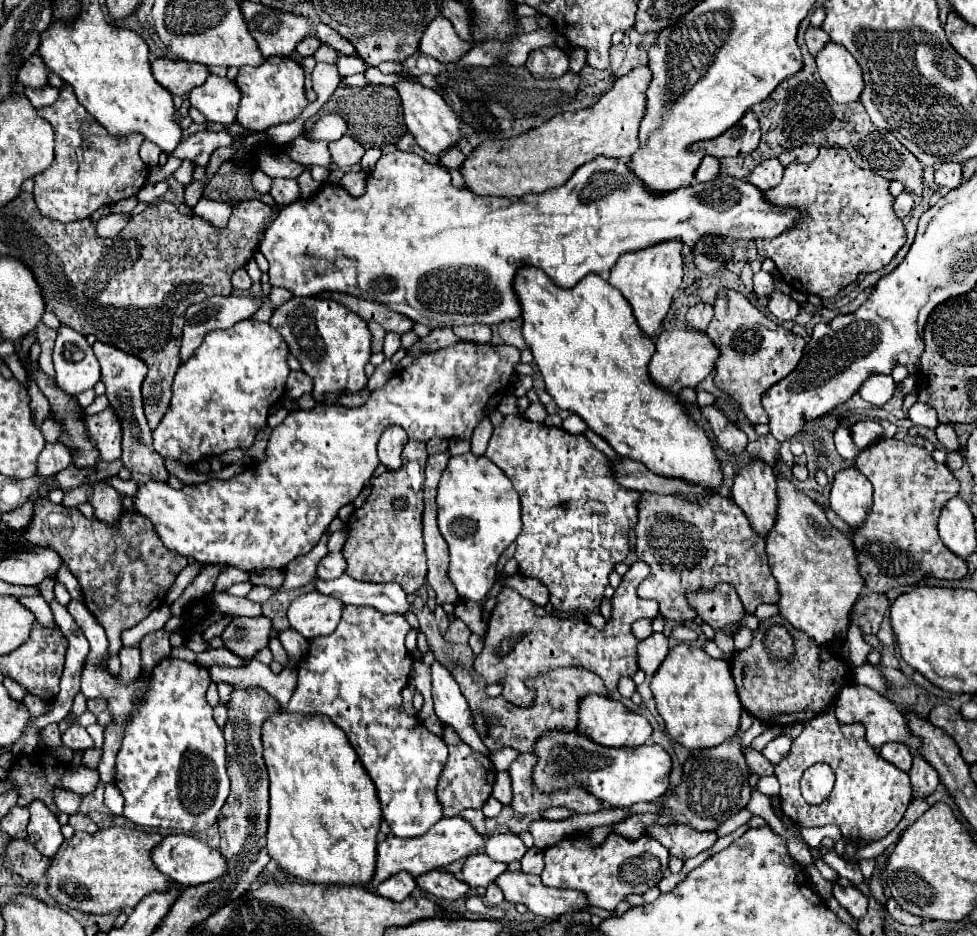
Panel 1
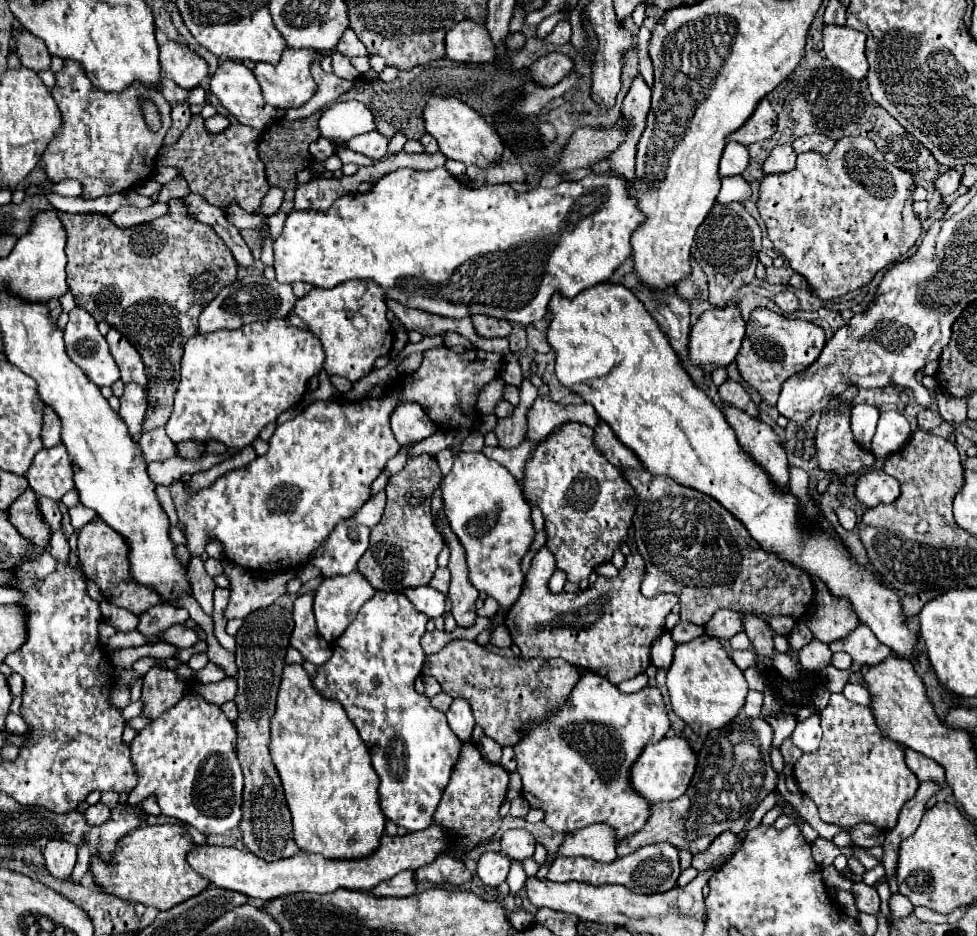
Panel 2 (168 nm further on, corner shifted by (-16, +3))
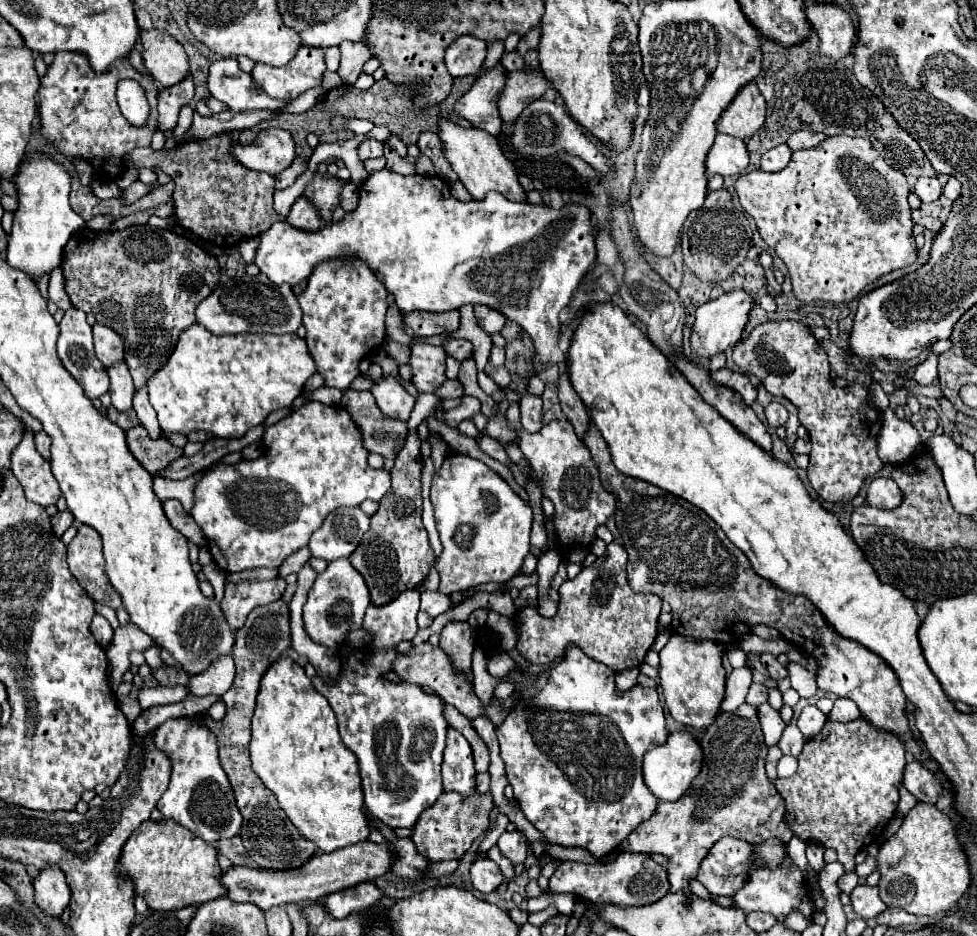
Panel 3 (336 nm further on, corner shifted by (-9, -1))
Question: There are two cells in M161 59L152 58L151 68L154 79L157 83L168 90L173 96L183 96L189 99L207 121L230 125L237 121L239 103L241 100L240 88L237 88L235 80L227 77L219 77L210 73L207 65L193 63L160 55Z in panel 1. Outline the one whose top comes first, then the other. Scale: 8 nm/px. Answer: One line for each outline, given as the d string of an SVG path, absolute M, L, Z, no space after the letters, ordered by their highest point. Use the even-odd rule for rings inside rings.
M160 55L161 59L152 58L151 68L154 79L157 83L168 90L173 96L186 97L194 87L198 87L201 83L206 81L206 78L211 75L207 65L201 65L200 63L193 63L188 61L176 59L169 59L169 57Z
M211 74L186 97L207 121L225 126L237 121L241 91L235 80Z

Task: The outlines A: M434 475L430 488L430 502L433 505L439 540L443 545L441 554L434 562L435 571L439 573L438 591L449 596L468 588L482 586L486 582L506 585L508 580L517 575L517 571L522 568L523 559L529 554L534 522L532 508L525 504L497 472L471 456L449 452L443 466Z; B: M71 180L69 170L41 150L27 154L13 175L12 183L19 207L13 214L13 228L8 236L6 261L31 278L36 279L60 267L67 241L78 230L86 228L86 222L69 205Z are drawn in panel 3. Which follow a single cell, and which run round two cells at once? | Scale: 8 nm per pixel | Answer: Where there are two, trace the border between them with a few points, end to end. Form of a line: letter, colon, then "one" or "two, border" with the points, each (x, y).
A: one
B: one

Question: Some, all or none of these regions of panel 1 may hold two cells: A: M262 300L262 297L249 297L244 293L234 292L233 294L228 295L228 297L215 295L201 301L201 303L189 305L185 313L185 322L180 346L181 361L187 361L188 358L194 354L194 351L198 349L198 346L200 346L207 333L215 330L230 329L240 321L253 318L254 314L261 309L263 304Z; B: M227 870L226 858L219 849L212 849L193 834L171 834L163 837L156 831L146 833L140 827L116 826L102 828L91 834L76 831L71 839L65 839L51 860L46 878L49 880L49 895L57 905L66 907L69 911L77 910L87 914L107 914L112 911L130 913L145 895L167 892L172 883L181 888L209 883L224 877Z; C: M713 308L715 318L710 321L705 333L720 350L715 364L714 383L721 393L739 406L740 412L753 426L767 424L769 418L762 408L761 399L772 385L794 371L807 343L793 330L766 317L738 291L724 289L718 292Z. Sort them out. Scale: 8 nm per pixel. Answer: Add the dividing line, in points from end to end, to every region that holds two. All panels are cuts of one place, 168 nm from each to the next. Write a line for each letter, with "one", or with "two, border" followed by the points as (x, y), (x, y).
A: one
B: two, border (163, 837), (150, 851), (150, 858), (153, 864), (172, 882)
C: one

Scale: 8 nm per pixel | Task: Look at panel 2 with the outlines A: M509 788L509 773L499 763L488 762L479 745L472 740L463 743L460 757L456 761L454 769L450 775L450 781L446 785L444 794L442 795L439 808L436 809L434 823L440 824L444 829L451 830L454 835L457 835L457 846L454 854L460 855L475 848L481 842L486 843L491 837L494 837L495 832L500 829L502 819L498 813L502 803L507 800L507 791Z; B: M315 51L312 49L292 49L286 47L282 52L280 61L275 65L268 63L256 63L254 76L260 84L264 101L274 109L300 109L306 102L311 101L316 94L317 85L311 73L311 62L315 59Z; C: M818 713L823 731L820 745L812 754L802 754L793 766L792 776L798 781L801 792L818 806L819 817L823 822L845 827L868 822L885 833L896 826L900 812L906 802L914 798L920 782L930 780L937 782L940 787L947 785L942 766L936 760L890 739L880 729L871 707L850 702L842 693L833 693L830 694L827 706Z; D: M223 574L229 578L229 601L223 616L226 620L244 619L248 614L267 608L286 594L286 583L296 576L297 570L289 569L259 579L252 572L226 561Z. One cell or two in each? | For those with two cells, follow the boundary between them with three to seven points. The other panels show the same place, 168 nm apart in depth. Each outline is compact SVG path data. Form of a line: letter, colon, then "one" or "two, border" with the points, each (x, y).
A: one
B: one
C: two, border (905, 748), (903, 750), (905, 764), (920, 781)
D: one

